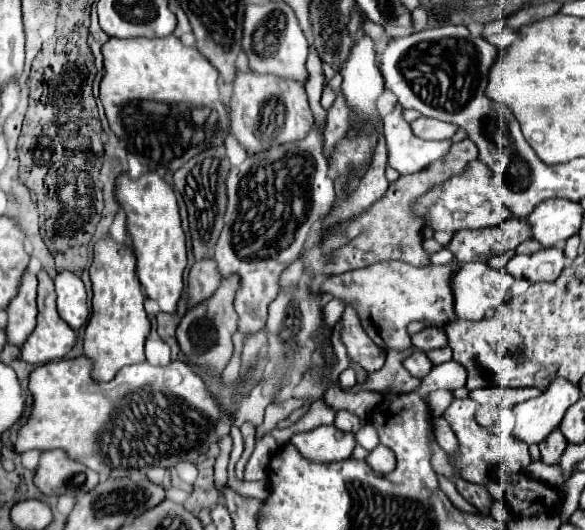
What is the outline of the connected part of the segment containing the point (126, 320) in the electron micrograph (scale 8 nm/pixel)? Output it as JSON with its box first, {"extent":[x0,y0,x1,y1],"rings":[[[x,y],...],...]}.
{"extent":[85,235,151,381],"rings":[[[111,235],[99,239],[93,247],[93,263],[89,267],[93,283],[93,313],[85,329],[85,355],[93,361],[97,381],[111,381],[119,369],[145,359],[145,339],[151,323],[143,309],[145,295],[135,273],[135,253],[131,243],[121,243]]]}

